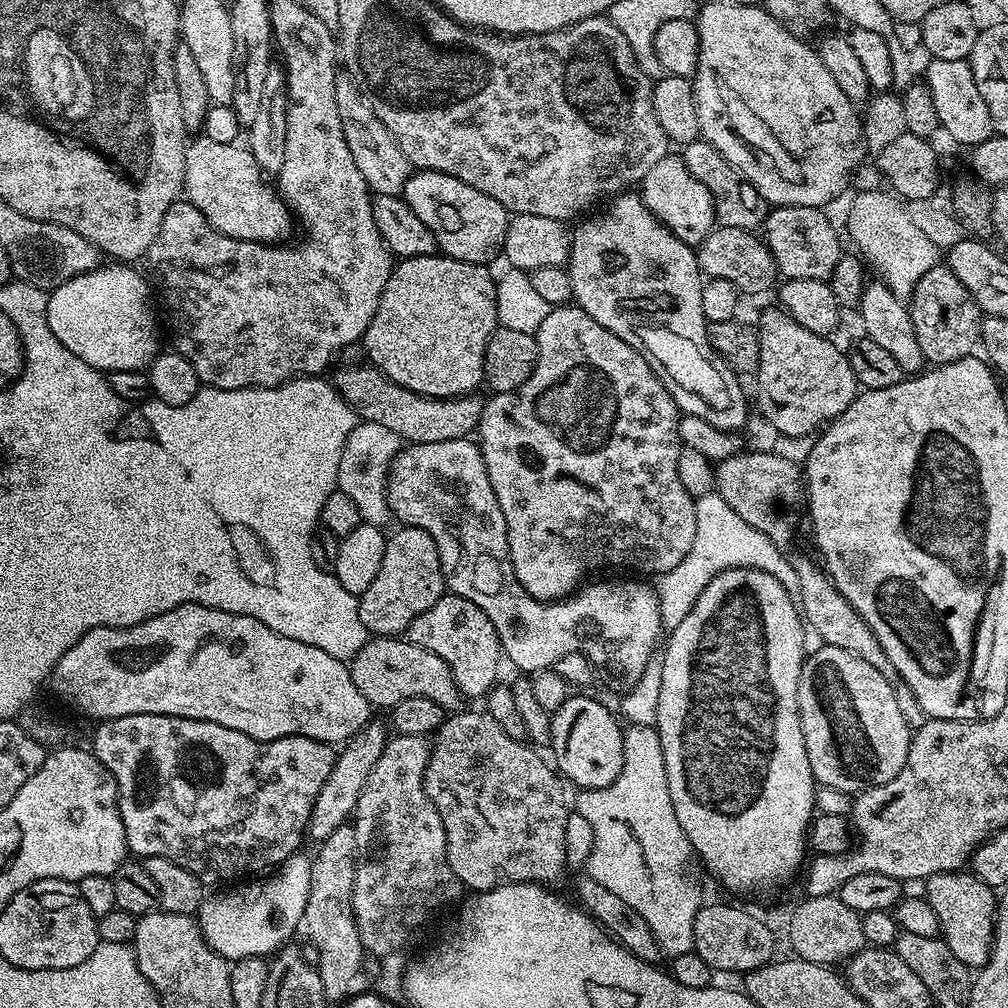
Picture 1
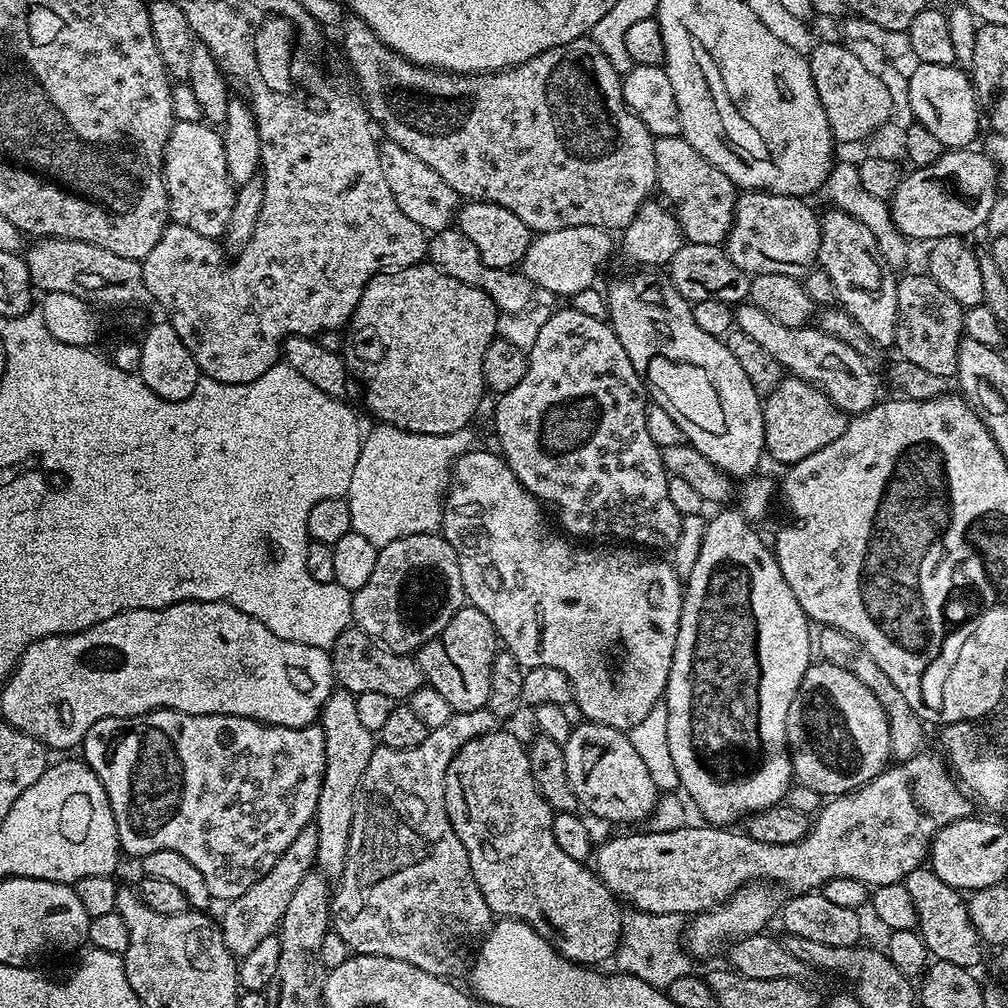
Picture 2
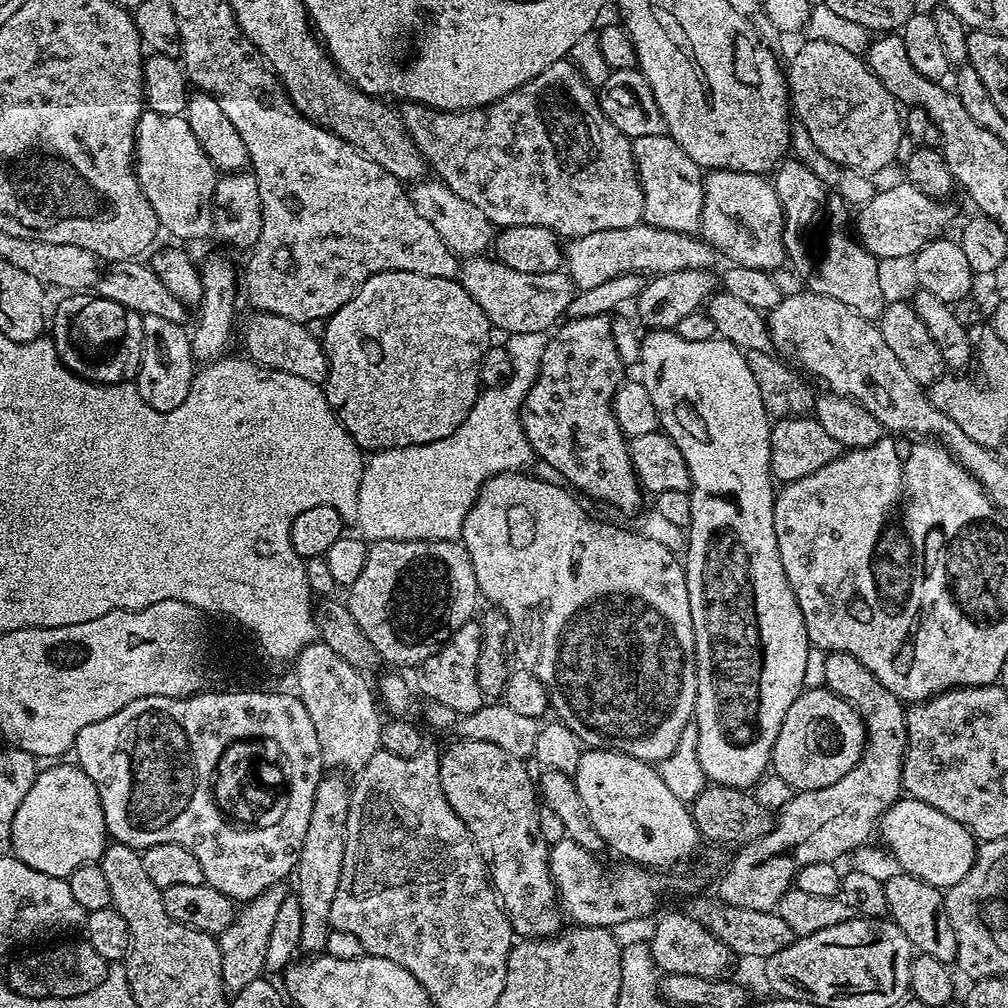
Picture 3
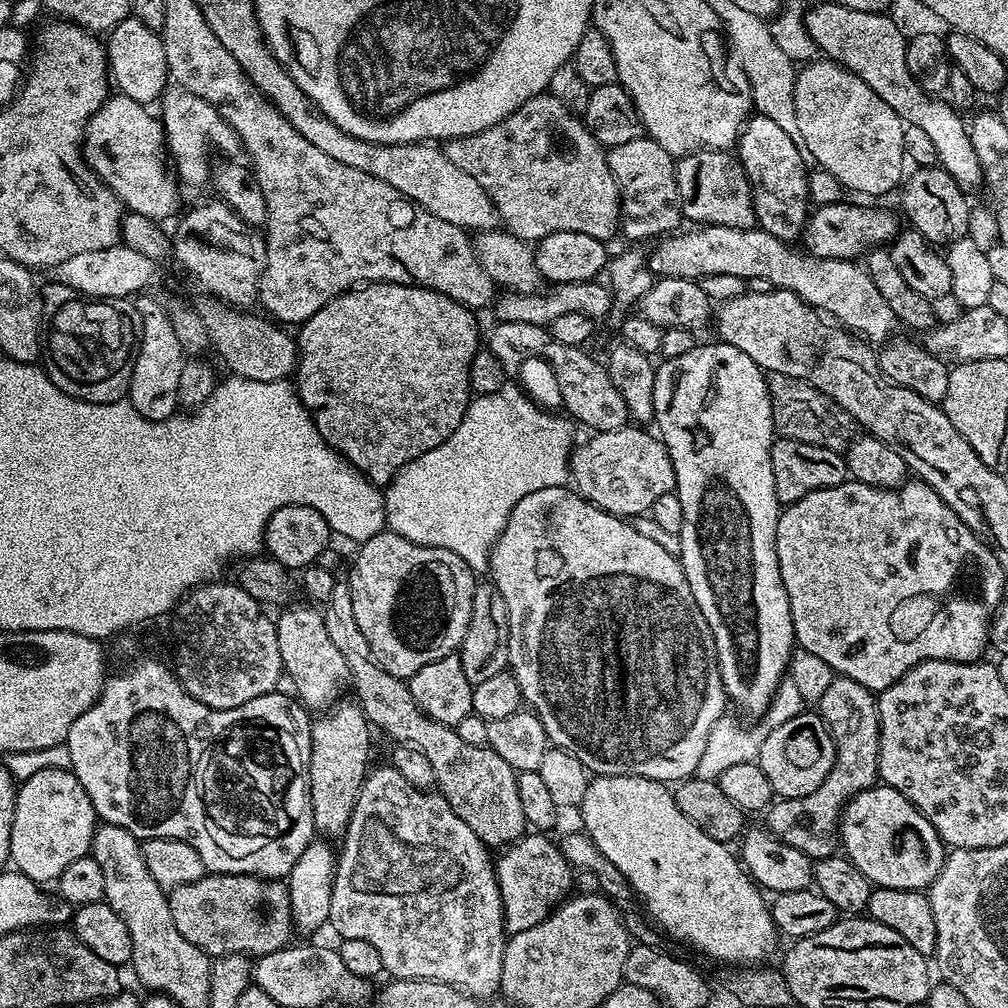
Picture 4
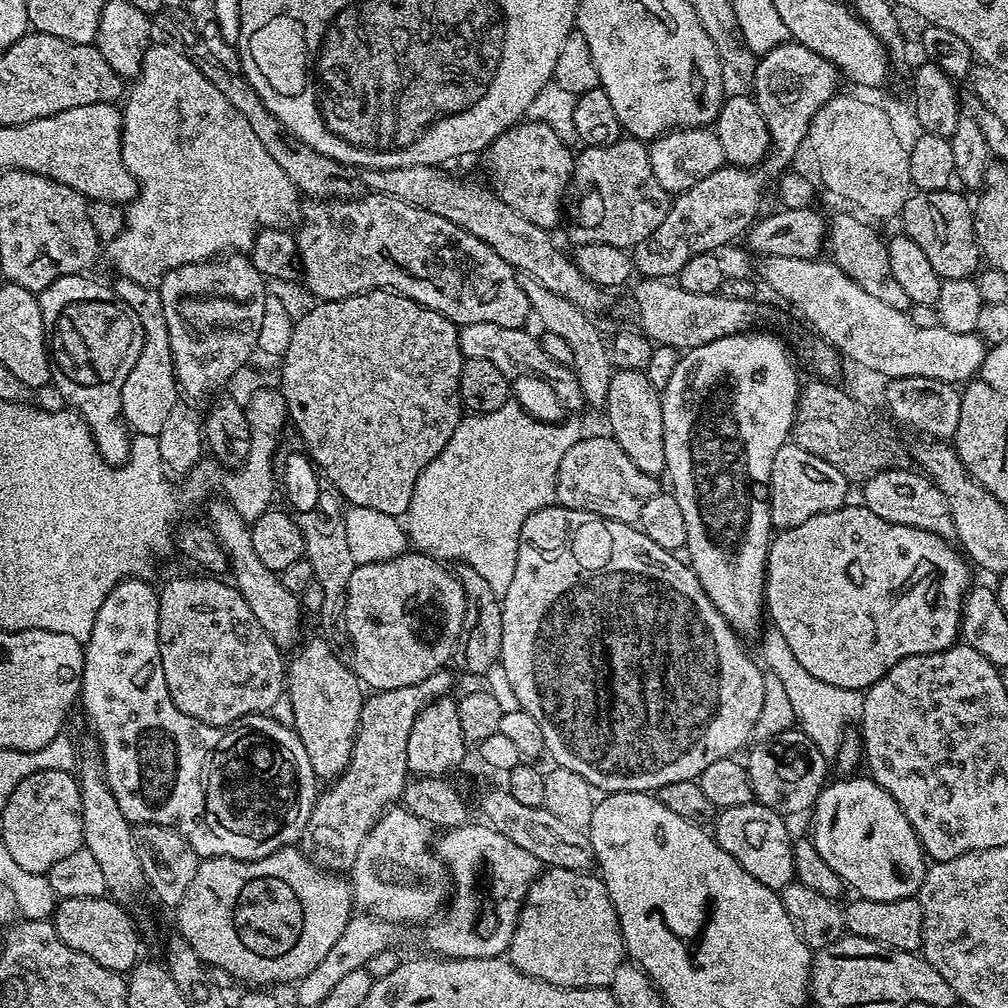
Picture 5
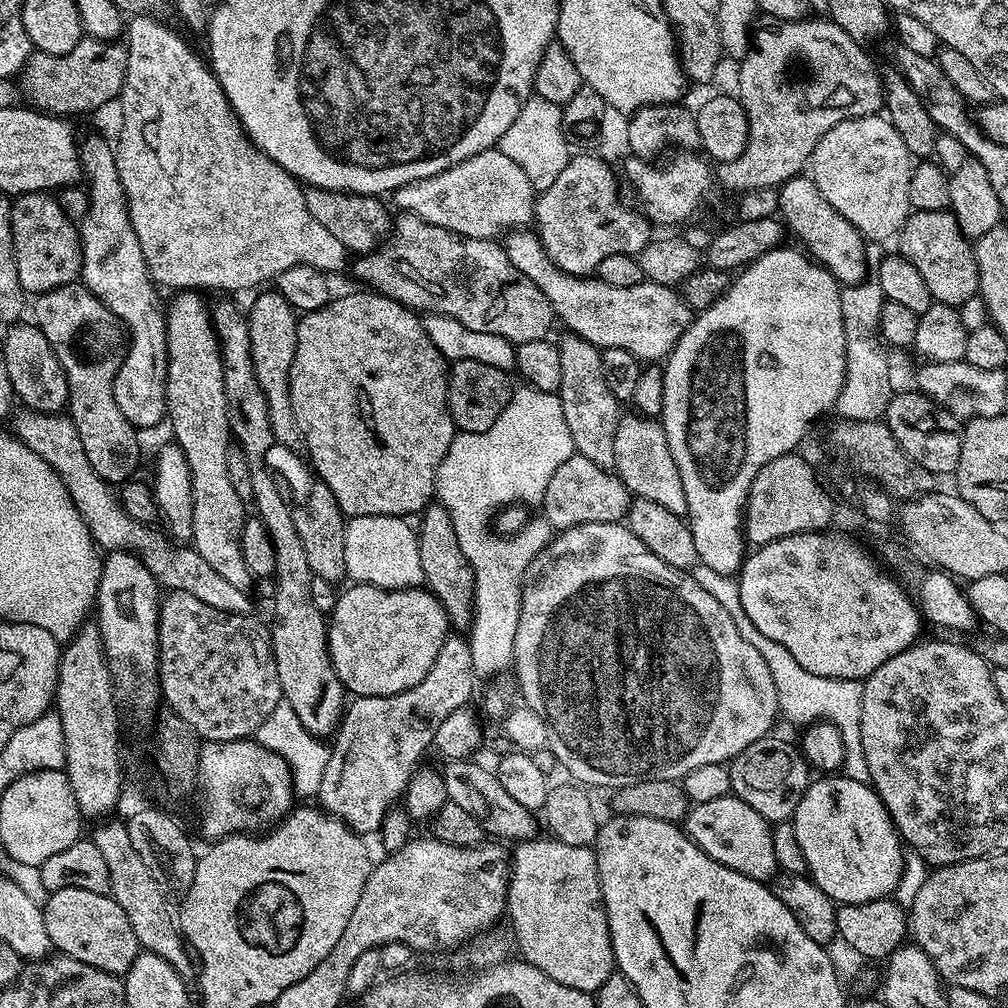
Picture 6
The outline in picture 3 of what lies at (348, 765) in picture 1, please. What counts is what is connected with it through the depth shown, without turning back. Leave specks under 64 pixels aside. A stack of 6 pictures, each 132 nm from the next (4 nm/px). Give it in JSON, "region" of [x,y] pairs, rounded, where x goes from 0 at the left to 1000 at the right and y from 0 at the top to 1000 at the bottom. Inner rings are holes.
{"region":[[[281,876],[260,883],[251,893],[241,894],[231,908],[228,919],[220,923],[216,930],[218,949],[220,950],[220,974],[227,985],[233,986],[248,974],[259,971],[263,967],[264,938],[268,936],[268,926],[280,900],[280,895],[288,887]]]}

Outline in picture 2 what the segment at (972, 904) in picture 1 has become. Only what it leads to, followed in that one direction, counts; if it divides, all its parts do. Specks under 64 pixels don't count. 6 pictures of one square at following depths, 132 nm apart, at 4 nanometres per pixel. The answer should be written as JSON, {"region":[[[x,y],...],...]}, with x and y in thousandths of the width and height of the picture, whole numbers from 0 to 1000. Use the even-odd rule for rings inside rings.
{"region":[[[921,859],[909,861],[896,876],[899,883],[903,883],[903,891],[907,891],[907,901],[911,903],[909,920],[922,945],[928,951],[946,954],[946,958],[967,961],[978,940],[962,911],[957,890],[949,882],[935,875],[935,871],[931,871]]]}

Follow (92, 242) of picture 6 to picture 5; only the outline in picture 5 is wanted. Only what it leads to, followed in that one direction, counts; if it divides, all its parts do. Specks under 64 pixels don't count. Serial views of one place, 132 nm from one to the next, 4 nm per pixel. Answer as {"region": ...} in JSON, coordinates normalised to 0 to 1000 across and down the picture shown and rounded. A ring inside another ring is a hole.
{"region":[[[116,277],[113,285],[125,304],[137,312],[143,328],[141,351],[137,351],[137,359],[133,359],[133,367],[125,374],[121,382],[120,413],[132,430],[141,433],[159,434],[161,423],[165,423],[165,415],[169,407],[177,399],[177,382],[175,380],[175,363],[171,354],[169,331],[165,325],[165,312],[161,308],[161,296],[155,286],[146,286],[132,278]]]}

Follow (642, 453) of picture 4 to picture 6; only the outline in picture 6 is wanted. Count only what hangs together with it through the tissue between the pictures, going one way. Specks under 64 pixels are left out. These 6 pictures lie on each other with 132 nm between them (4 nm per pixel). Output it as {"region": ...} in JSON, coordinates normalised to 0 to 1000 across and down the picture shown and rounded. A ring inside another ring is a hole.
{"region":[[[568,450],[550,466],[550,474],[546,474],[538,497],[538,512],[552,526],[574,520],[610,520],[622,513],[624,499],[623,484],[610,467],[594,464],[585,454]]]}

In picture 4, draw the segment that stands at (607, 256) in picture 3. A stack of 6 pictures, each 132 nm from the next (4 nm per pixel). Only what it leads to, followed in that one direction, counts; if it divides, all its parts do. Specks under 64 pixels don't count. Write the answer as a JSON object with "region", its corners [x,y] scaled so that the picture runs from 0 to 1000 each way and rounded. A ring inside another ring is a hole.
{"region":[[[704,222],[686,228],[688,230],[676,229],[656,237],[652,241],[655,243],[645,250],[645,265],[652,275],[668,274],[693,279],[708,272],[728,272],[739,280],[759,278],[762,281],[759,283],[767,287],[779,286],[792,292],[807,306],[861,339],[880,338],[886,332],[885,324],[890,324],[891,318],[879,296],[871,292],[871,284],[867,284],[854,263],[852,266],[852,261],[813,258],[797,248],[789,250],[785,241],[768,236],[768,232],[760,232],[753,224],[721,226]]]}

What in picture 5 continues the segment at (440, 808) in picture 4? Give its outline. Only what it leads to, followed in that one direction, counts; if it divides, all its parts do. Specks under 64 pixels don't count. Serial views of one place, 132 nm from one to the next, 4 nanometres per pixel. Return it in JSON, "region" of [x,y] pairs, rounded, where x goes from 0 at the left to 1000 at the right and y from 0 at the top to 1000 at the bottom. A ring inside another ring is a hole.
{"region":[[[389,800],[379,807],[377,814],[363,827],[363,835],[359,835],[347,862],[349,892],[358,906],[394,919],[421,919],[441,900],[448,871],[443,857],[431,844],[429,828],[429,818],[403,801]]]}

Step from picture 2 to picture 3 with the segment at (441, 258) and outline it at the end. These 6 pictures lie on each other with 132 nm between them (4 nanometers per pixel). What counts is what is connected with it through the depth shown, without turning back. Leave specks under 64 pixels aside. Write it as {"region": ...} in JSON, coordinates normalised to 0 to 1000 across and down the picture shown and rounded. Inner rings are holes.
{"region":[[[484,252],[459,255],[454,262],[454,277],[462,292],[478,304],[485,322],[497,325],[500,331],[543,330],[557,316],[555,313],[563,311],[569,293],[567,277],[559,269],[518,272],[518,268],[506,268]]]}

